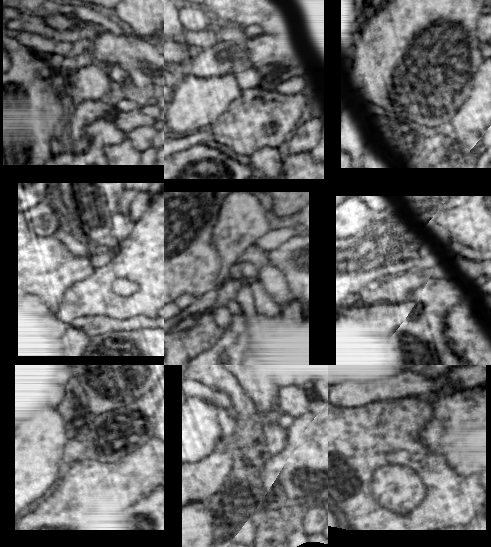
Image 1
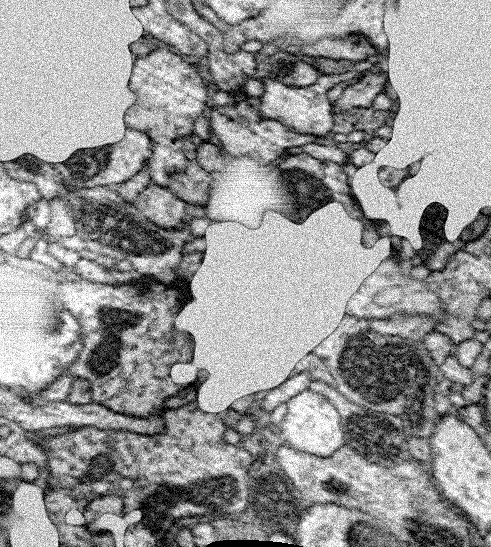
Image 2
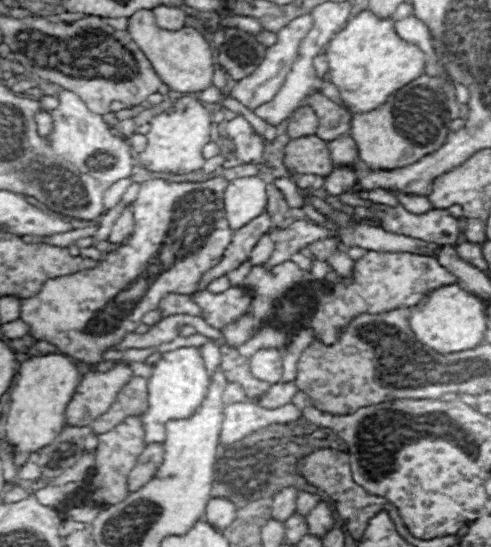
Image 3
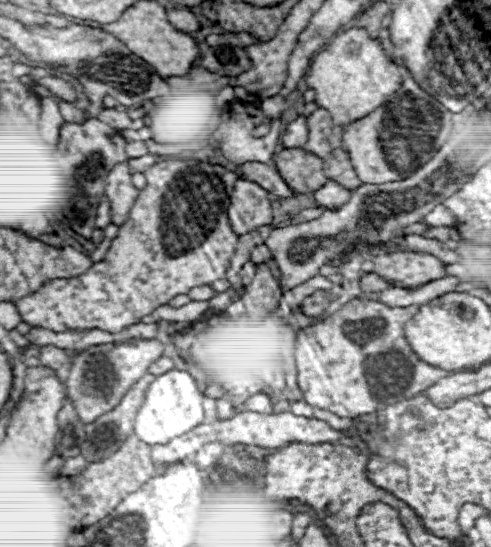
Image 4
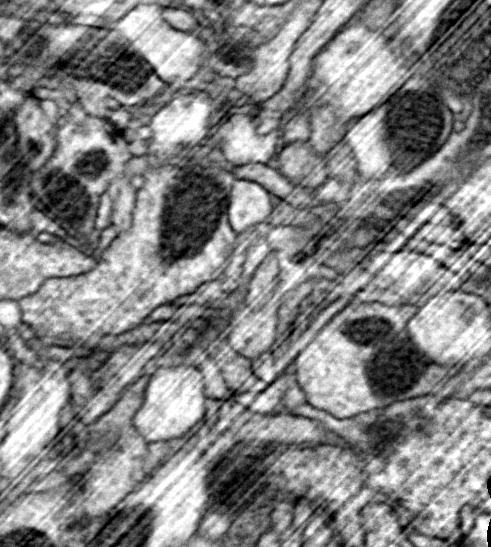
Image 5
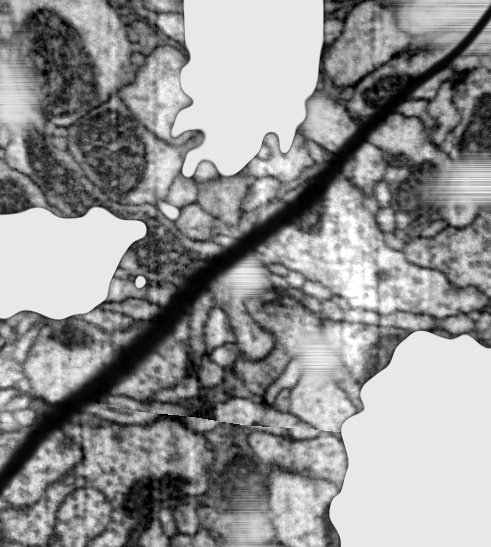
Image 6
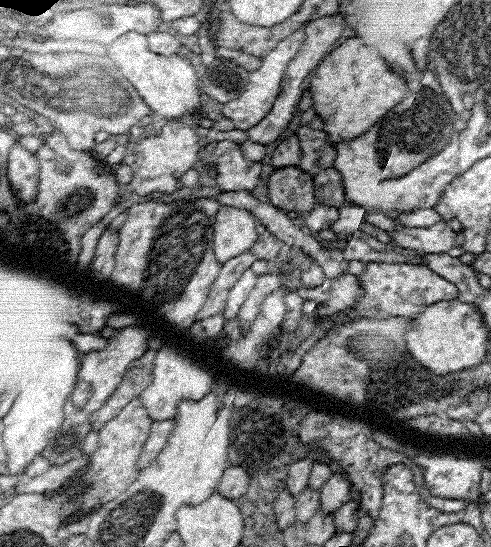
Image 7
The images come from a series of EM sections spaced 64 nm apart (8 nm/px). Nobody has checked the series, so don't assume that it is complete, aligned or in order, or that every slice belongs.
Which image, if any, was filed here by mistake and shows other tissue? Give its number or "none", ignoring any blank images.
none

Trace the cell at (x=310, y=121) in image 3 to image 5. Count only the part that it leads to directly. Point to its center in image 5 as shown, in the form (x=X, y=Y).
(x=299, y=130)

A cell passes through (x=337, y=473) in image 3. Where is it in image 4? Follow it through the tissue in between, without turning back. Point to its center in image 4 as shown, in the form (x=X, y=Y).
(x=331, y=478)

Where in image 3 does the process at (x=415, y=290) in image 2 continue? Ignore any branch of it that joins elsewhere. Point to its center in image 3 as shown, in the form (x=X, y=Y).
(x=181, y=231)

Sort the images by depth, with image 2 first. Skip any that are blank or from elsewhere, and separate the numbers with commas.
2, 1, 6, 4, 5, 7, 3

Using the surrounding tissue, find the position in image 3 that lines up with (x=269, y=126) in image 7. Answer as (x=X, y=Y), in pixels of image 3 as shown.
(x=281, y=101)

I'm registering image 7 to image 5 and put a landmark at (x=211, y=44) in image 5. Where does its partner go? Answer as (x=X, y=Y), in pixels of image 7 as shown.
(x=199, y=69)

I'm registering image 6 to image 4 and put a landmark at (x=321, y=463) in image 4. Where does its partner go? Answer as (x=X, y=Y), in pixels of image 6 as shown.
(x=139, y=446)

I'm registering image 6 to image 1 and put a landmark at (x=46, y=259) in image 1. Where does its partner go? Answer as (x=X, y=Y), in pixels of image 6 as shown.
(x=459, y=247)

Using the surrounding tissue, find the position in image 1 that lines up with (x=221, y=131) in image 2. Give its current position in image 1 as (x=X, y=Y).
(x=293, y=115)

